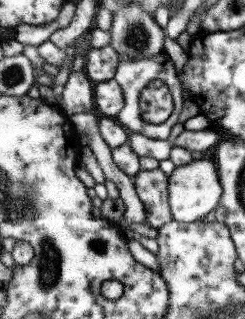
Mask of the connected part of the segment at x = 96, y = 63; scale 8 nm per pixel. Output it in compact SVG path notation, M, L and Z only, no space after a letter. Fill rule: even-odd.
M109 45L94 49L89 48L82 70L92 83L108 81L108 79L112 79L114 71L116 71L118 57L119 55Z

